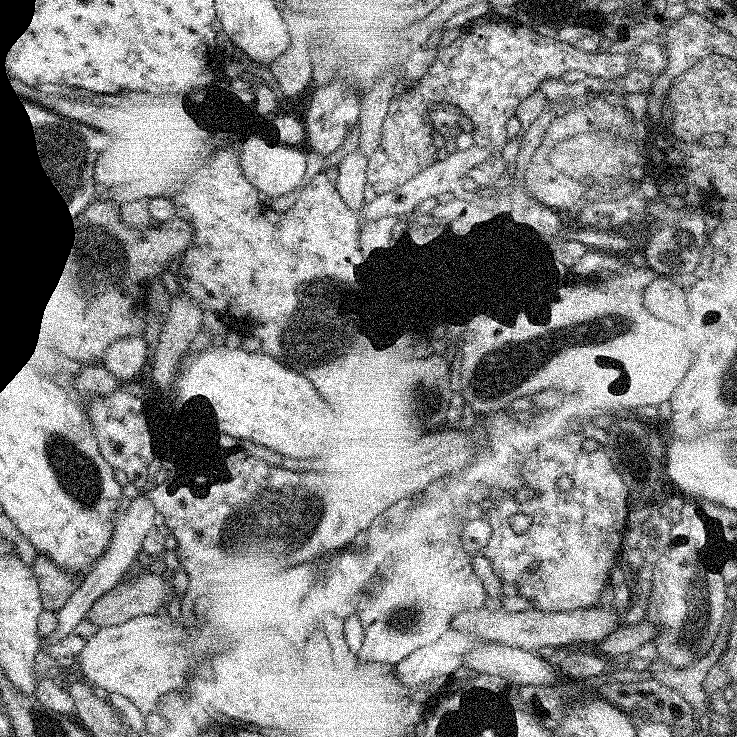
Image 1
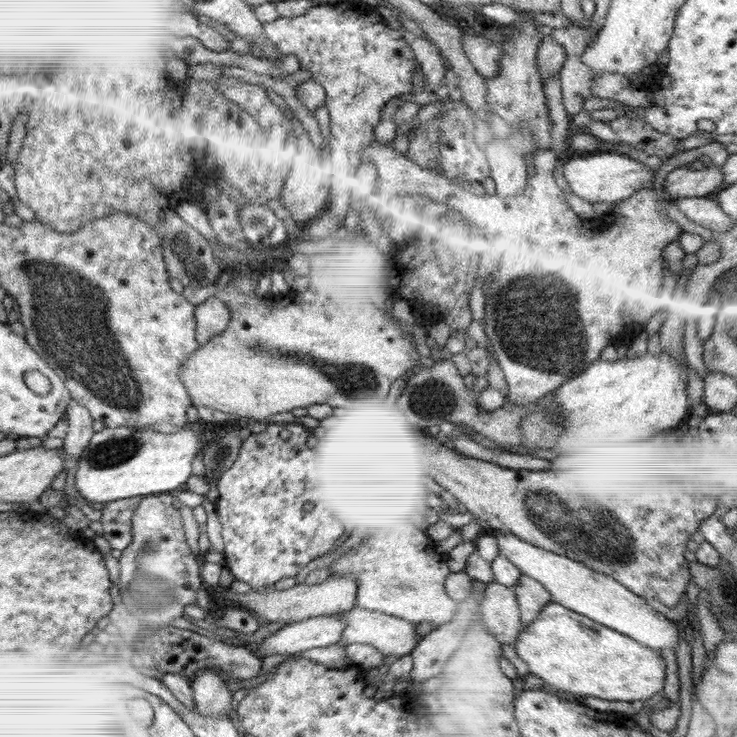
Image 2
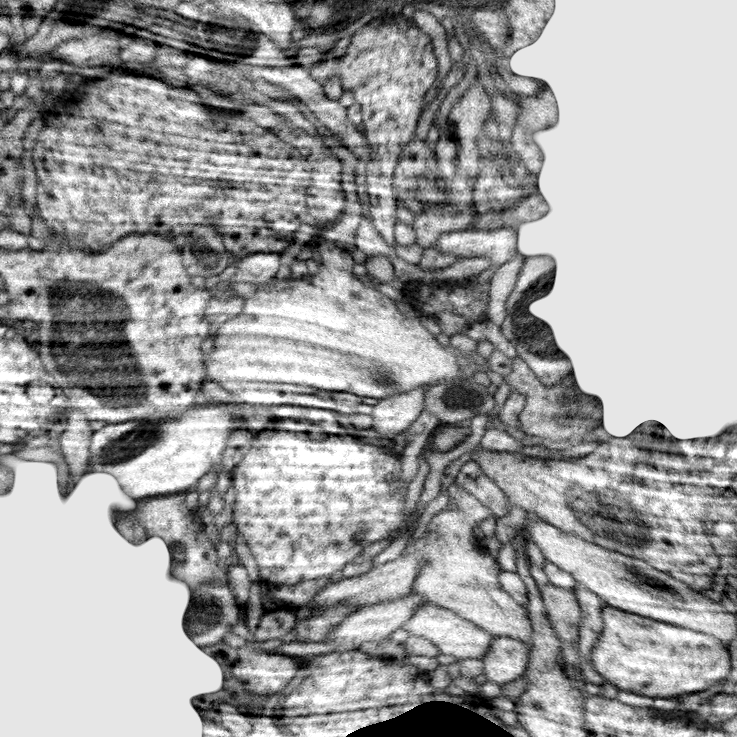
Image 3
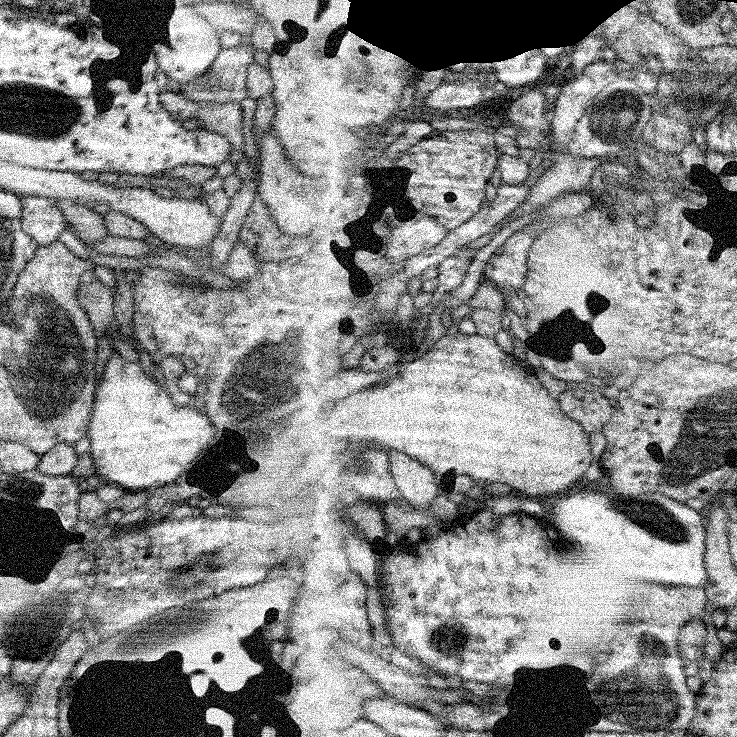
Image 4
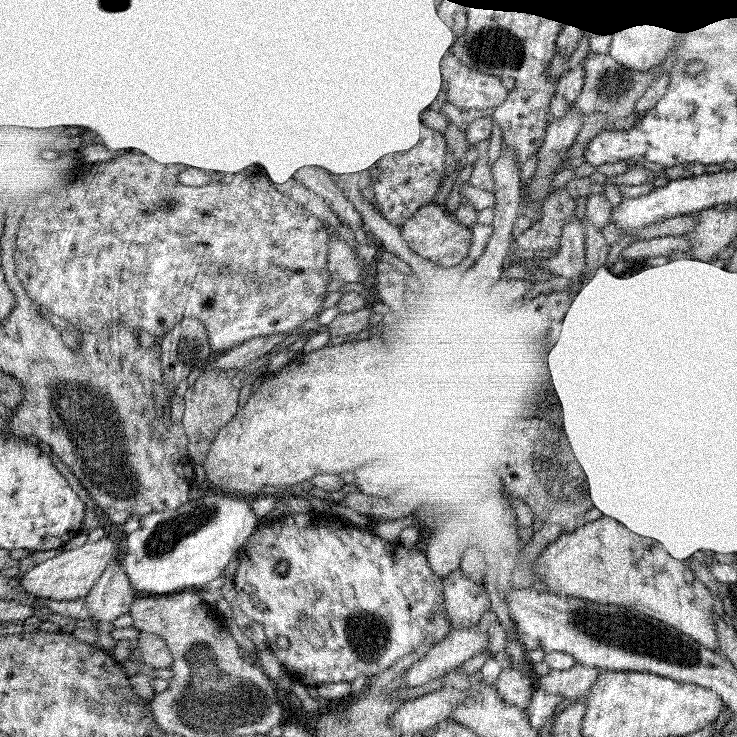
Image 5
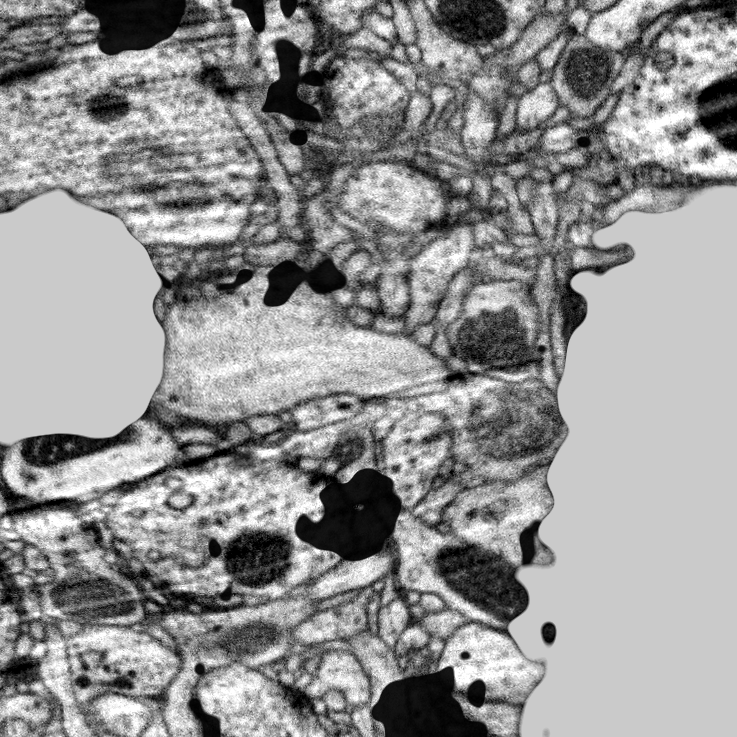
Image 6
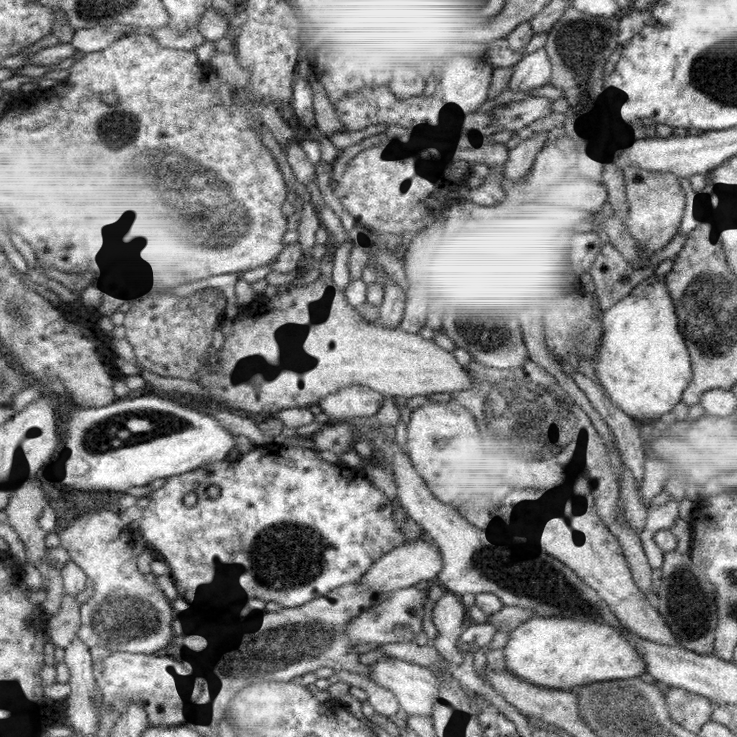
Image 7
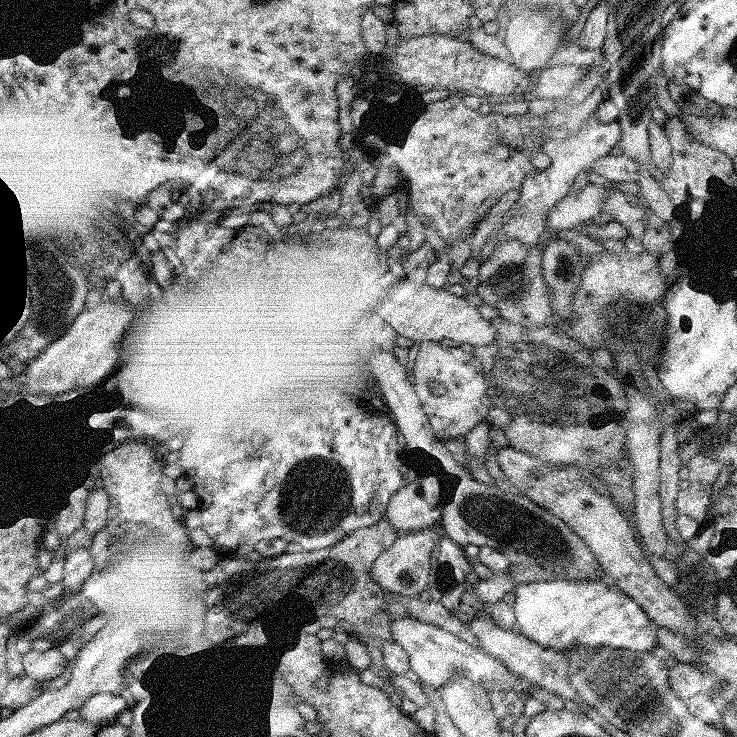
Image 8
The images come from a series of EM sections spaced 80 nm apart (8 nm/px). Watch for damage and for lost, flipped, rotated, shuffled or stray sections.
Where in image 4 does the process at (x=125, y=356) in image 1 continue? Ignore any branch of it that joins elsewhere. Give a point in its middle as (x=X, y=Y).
(x=61, y=461)

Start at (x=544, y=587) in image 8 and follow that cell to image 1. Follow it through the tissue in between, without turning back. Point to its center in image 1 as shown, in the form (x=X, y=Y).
(x=264, y=682)

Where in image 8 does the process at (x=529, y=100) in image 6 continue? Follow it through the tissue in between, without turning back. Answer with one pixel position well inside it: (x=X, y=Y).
(x=593, y=34)

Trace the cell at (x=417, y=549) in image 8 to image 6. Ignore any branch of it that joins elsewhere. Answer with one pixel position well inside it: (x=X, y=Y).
(x=348, y=620)

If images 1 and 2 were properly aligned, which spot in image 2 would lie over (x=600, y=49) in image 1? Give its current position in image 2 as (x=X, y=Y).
(x=227, y=20)

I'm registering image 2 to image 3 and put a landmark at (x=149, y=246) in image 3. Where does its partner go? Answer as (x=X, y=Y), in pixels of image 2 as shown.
(x=128, y=236)

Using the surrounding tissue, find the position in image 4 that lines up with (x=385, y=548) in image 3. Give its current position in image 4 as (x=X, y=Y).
(x=422, y=659)

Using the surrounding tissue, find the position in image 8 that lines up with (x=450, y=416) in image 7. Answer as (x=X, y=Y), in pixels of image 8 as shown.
(x=455, y=363)

